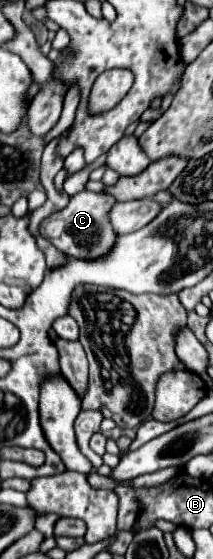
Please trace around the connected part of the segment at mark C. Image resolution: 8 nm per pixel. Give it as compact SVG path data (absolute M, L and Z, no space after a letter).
M80 191L70 199L70 203L64 209L52 213L40 223L40 235L44 235L58 251L66 253L68 257L76 257L76 259L100 257L110 251L116 239L116 233L112 231L106 217L114 203L116 201L112 201L112 197L108 197L106 193Z

